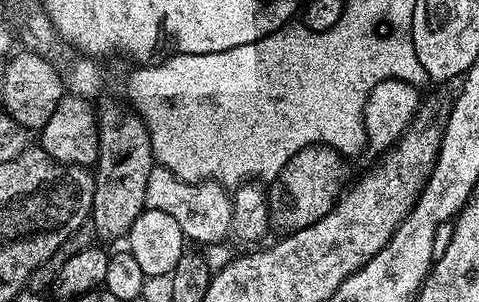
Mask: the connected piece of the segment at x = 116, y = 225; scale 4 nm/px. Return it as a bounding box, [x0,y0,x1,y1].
[90,97,156,236]

